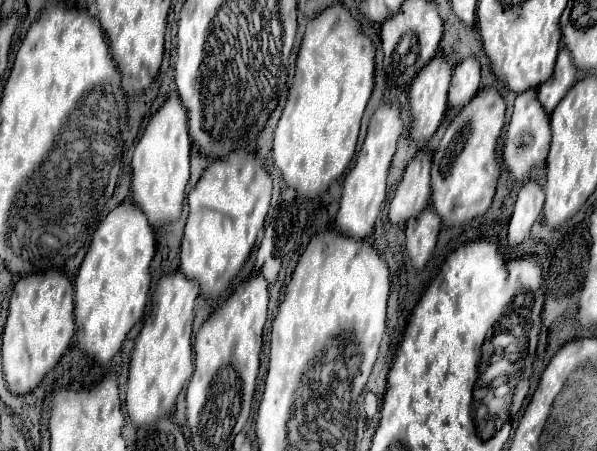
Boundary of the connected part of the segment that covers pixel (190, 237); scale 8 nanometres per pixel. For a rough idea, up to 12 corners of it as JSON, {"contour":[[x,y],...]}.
{"contour":[[252,149],[188,195],[180,269],[218,297],[248,259],[272,179]]}

